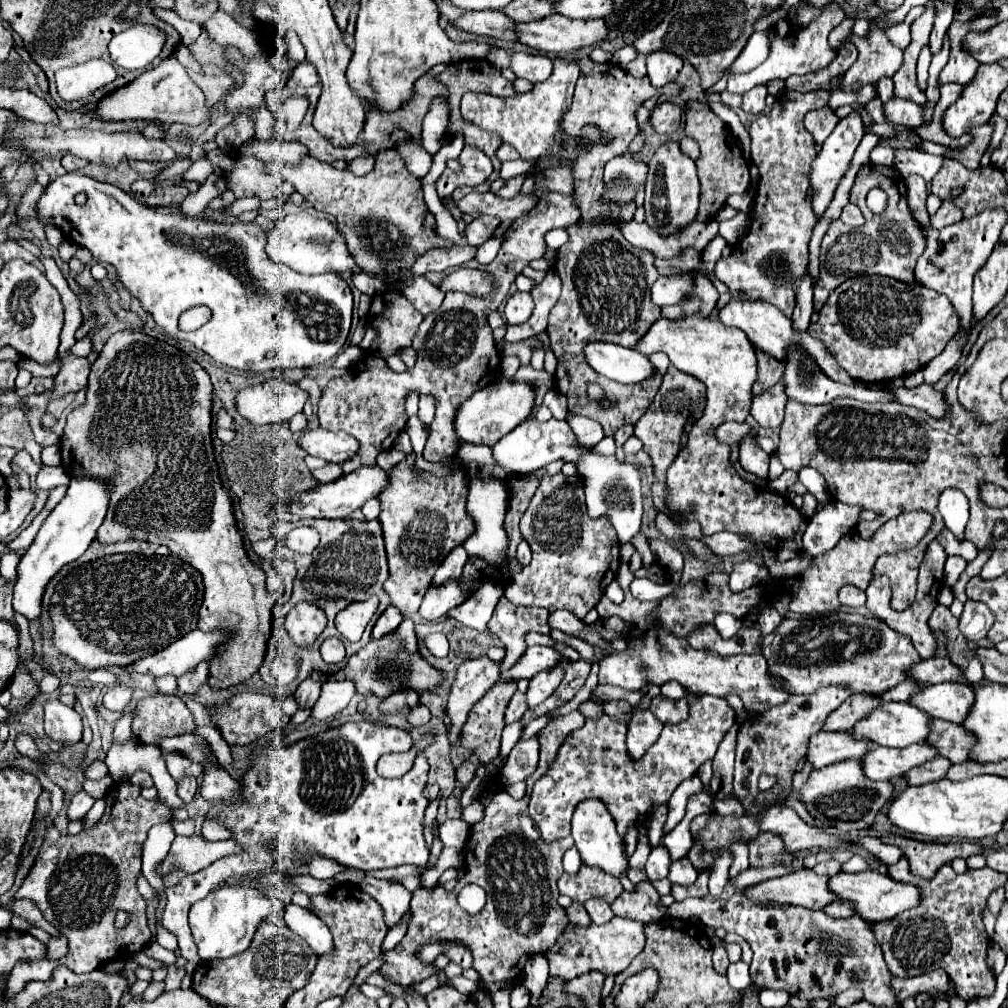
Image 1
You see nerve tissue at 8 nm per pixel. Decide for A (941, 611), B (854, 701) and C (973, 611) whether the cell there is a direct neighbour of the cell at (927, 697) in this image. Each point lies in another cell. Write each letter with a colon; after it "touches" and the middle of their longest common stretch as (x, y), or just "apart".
A: apart
B: apart
C: apart

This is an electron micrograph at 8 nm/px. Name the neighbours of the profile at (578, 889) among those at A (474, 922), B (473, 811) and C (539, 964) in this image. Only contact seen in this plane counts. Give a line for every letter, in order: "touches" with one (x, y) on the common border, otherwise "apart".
A: touches (557, 883)
B: apart
C: apart

